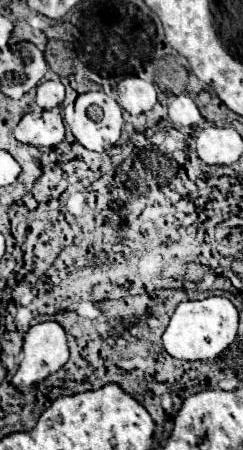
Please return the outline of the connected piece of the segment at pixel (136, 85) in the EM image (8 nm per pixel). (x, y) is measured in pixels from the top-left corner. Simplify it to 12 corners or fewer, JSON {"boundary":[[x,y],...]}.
{"boundary":[[138,76],[118,82],[118,104],[132,116],[156,104],[158,88]]}

